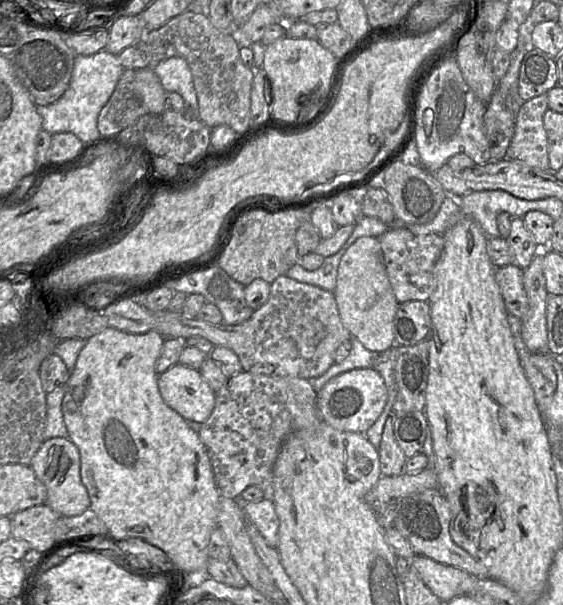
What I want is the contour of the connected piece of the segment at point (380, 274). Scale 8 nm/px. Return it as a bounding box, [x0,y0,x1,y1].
[333,237,399,351]

